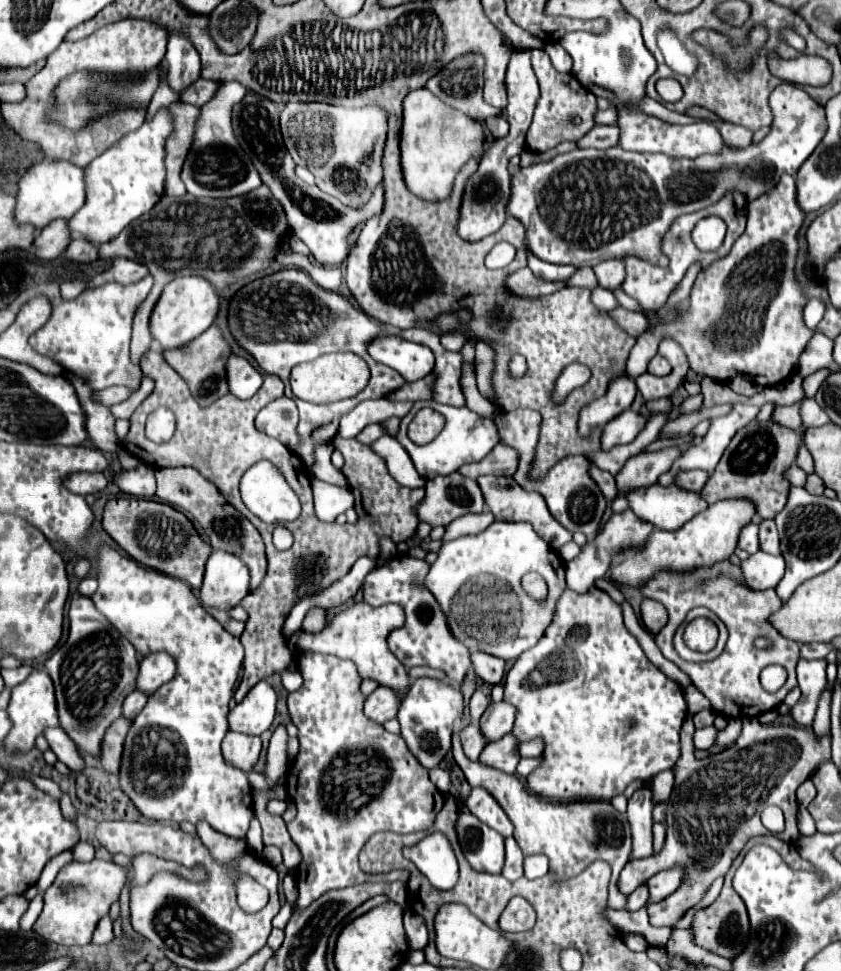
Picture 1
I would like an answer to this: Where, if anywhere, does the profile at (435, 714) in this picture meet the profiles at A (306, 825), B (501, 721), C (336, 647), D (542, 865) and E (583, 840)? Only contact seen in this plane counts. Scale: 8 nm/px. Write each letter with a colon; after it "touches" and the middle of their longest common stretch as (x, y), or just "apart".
A: touches (412, 753)
B: apart
C: touches (407, 690)
D: apart
E: touches (451, 739)

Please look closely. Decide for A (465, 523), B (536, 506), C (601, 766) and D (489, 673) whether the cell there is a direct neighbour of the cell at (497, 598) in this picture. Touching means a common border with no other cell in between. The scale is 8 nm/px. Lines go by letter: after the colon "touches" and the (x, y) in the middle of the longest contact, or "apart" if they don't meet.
A: touches (470, 534)
B: touches (532, 528)
C: touches (545, 628)
D: touches (494, 655)

